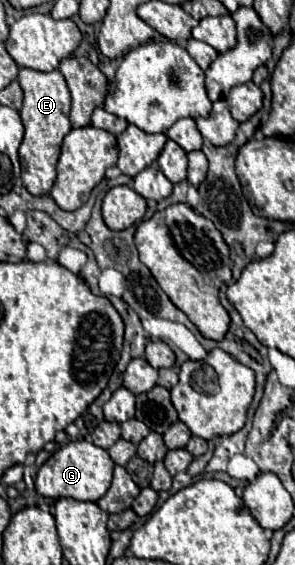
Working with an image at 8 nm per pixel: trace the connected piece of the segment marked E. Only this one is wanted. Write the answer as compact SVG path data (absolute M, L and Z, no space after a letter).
M21 68L17 76L21 88L23 88L23 108L19 110L23 126L25 126L25 138L19 148L21 158L21 178L25 188L39 196L47 194L55 182L55 166L61 152L61 142L71 130L69 122L69 108L71 108L71 96L67 82L59 70L51 72L39 72L31 68Z

